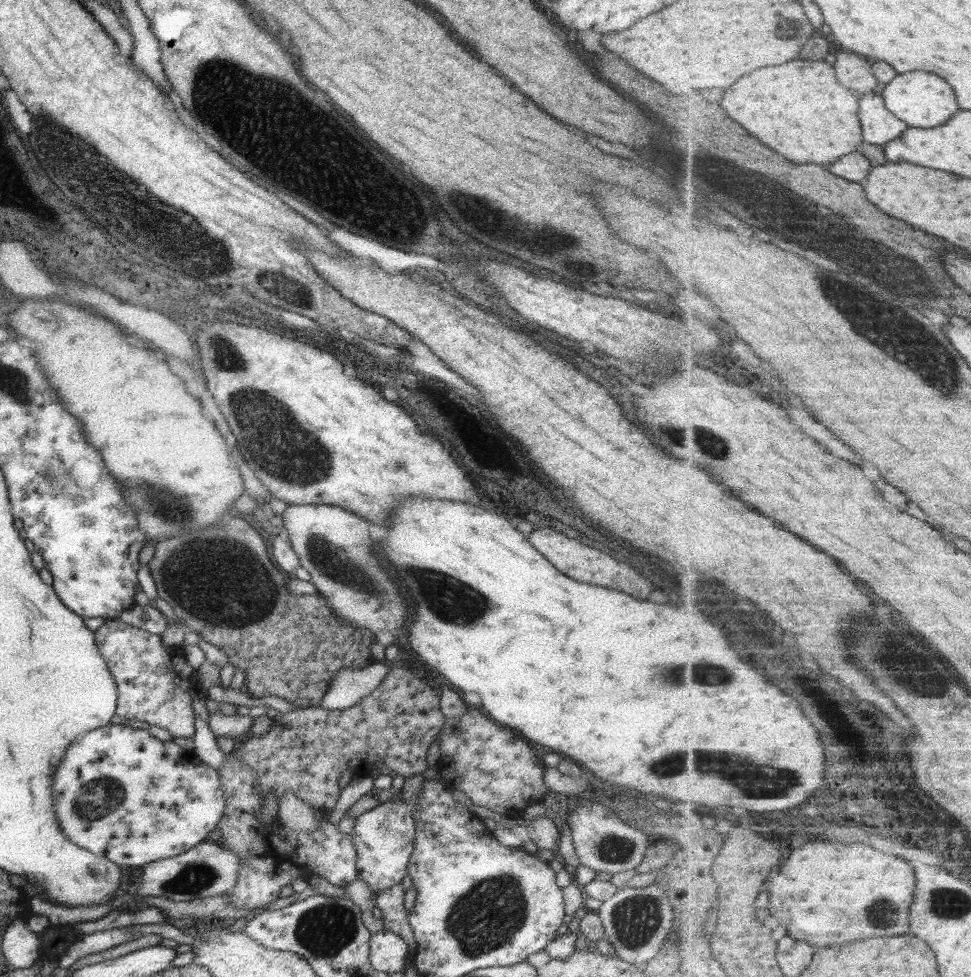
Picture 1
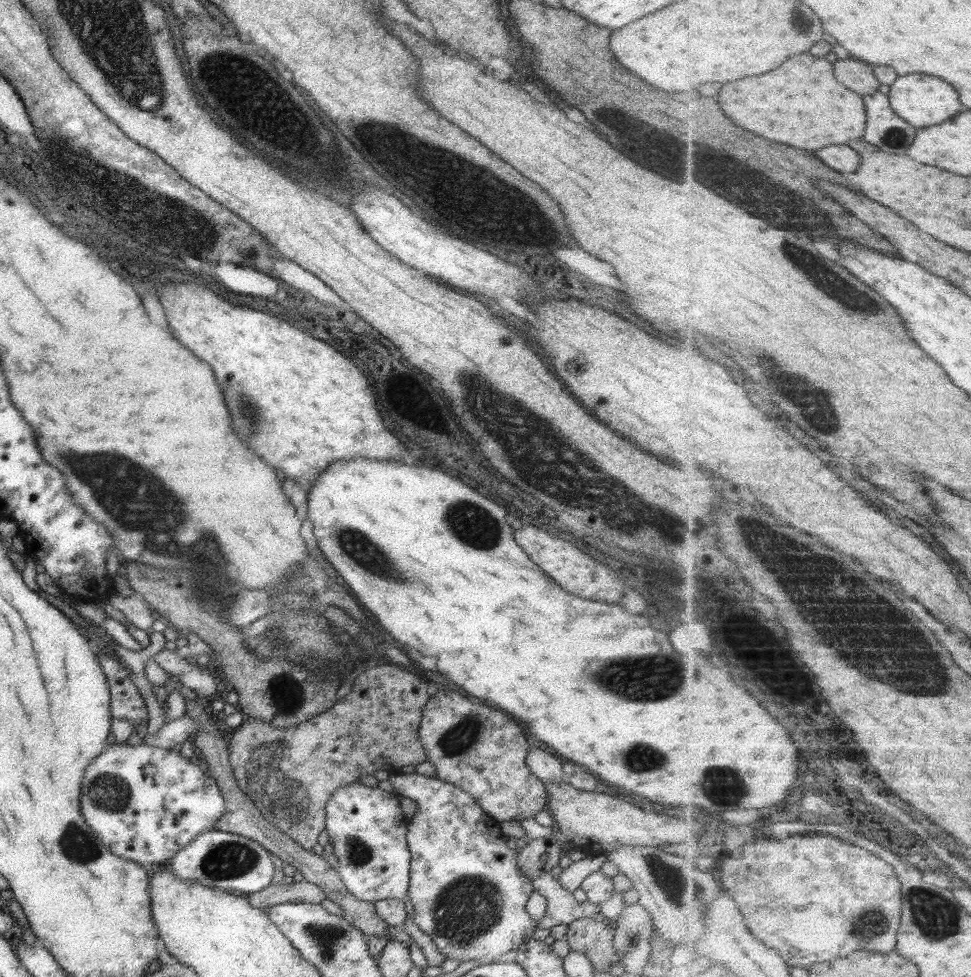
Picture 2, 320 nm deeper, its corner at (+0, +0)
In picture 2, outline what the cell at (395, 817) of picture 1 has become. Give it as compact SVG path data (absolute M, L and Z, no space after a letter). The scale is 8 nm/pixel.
M347 783L335 789L327 799L325 832L338 860L335 868L345 889L355 898L374 903L378 900L401 899L405 915L413 915L412 905L406 900L409 882L410 853L405 832L408 820L399 808L399 796L393 790Z

